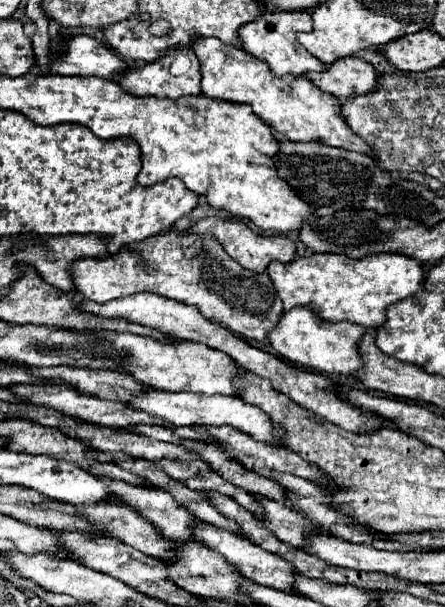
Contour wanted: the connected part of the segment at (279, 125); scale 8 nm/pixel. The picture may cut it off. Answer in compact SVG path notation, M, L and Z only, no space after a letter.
M194 37L190 43L194 55L200 61L202 71L202 93L206 97L248 103L256 117L272 125L272 129L290 141L324 141L332 147L342 147L348 151L358 151L372 155L364 141L346 127L344 119L338 115L338 99L320 91L306 77L292 79L290 75L278 77L266 67L264 61L254 59L244 49L226 45L216 37Z

